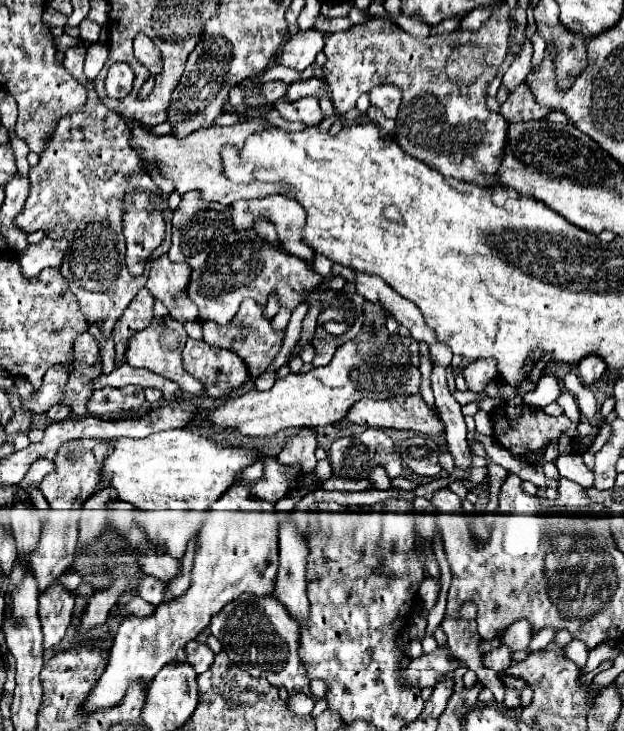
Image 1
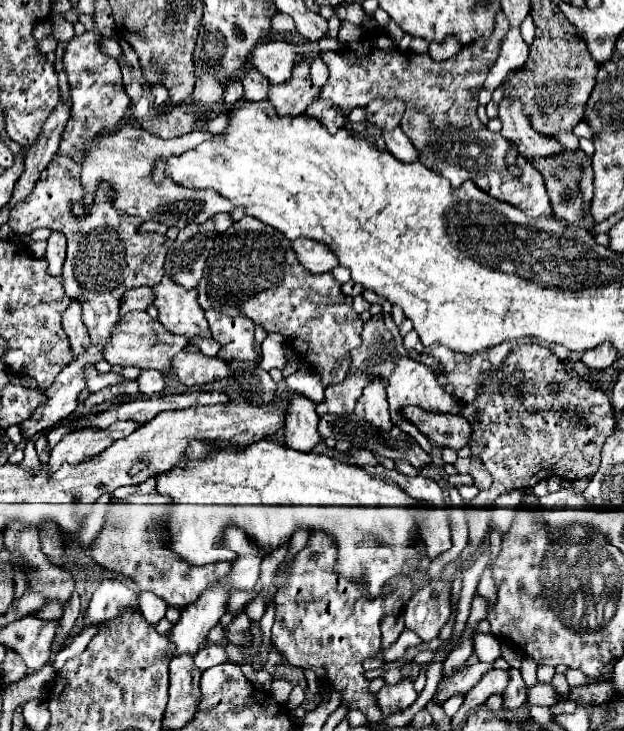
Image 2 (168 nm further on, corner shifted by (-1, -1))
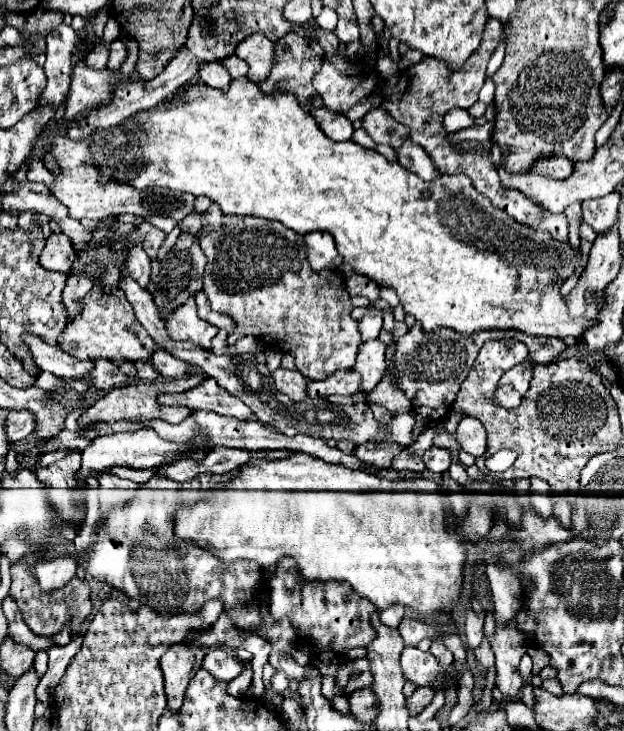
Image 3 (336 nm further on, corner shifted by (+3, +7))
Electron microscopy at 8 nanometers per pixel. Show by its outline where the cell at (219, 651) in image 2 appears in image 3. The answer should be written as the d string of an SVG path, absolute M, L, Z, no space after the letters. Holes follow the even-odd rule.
M208 648L202 666L216 676L218 680L230 682L232 678L236 678L242 670L240 660L236 658L236 654L232 650L224 650L224 648Z

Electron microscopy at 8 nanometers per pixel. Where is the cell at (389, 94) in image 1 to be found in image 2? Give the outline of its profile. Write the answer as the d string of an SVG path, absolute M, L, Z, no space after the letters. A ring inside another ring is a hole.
M376 98L366 108L366 120L382 130L394 130L400 124L404 114L404 102L400 100L382 100Z

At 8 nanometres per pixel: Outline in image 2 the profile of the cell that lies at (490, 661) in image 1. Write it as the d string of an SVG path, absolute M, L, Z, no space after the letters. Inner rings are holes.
M478 662L478 664L474 664L474 666L468 666L468 668L464 668L464 670L454 672L454 676L448 676L446 680L442 680L442 682L438 684L438 690L436 690L434 698L432 698L432 702L442 706L448 698L452 698L452 696L456 696L456 694L466 696L466 694L474 688L474 684L482 678L482 674L486 674L488 670L492 670L492 664Z

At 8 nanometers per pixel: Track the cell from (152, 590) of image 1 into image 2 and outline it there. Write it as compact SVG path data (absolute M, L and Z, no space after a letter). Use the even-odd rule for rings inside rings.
M104 580L96 588L90 600L90 606L84 614L84 628L88 628L90 624L102 624L106 620L112 620L124 608L136 610L136 602L138 602L138 596L126 584L118 580Z

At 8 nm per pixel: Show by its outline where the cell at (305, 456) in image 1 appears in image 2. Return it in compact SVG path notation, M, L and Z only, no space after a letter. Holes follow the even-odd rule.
M292 394L292 400L288 400L284 442L288 448L302 450L302 452L310 452L320 442L316 404L302 394Z

